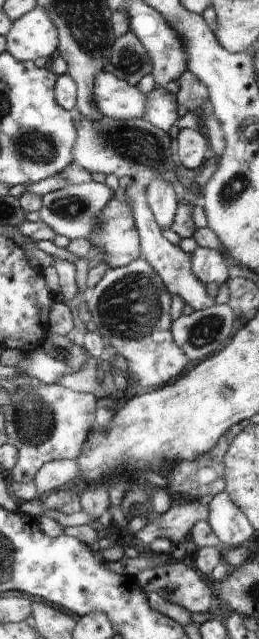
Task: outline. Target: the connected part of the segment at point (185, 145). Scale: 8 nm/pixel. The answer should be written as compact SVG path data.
M184 128L179 130L176 148L182 165L190 171L196 171L207 161L210 147L199 129Z

